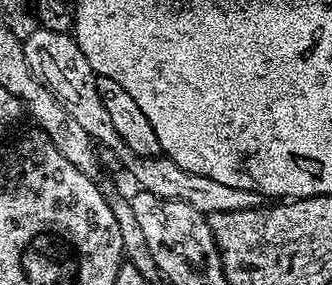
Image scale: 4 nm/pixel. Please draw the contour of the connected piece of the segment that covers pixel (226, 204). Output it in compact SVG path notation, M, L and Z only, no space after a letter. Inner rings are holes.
M38 27L37 30L23 43L22 49L26 55L28 66L36 73L47 90L56 97L76 118L76 122L94 140L95 145L107 148L118 155L118 160L130 171L137 187L148 194L156 194L156 198L172 198L176 202L188 202L188 206L200 210L209 218L212 214L228 210L248 210L263 207L263 196L252 190L244 190L236 186L227 186L216 182L213 178L204 178L204 174L192 174L184 170L171 156L159 154L156 156L137 156L124 144L124 138L116 134L116 126L112 126L112 117L104 110L104 102L100 102L100 90L96 90L98 77L92 66L88 66L88 58L84 58L84 50L75 42L70 32L57 32Z

